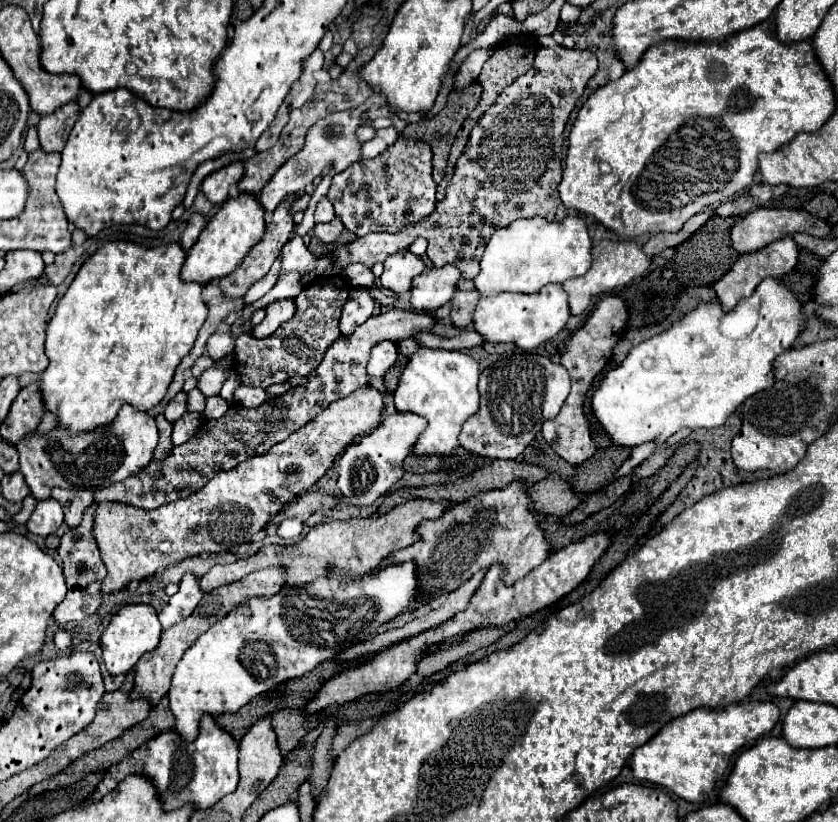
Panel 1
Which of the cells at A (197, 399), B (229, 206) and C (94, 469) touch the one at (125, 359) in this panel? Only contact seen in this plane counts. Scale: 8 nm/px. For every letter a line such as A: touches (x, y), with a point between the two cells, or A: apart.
A: apart
B: touches (187, 281)
C: touches (104, 425)

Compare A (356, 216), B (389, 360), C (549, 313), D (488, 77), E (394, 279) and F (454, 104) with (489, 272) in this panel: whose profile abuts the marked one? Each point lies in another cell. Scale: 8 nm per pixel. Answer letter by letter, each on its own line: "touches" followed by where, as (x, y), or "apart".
A: apart
B: apart
C: touches (521, 292)
D: apart
E: apart
F: apart

